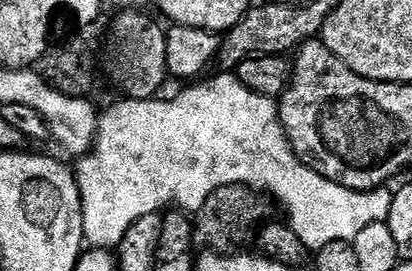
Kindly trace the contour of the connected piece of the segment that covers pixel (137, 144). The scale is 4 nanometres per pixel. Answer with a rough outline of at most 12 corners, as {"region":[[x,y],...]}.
{"region":[[233,72],[121,99],[77,158],[82,236],[113,250],[148,207],[278,200],[310,251],[389,218],[294,153]]}

